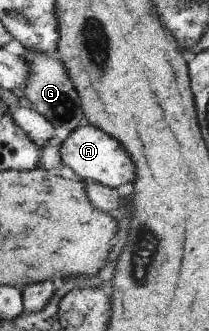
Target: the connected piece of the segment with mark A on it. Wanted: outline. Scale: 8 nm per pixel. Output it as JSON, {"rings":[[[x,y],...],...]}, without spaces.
{"rings":[[[91,126],[76,127],[61,141],[59,156],[63,165],[70,167],[75,176],[82,181],[92,181],[108,187],[118,187],[132,181],[132,163],[128,155],[118,147],[114,137],[104,135],[101,129]]]}

